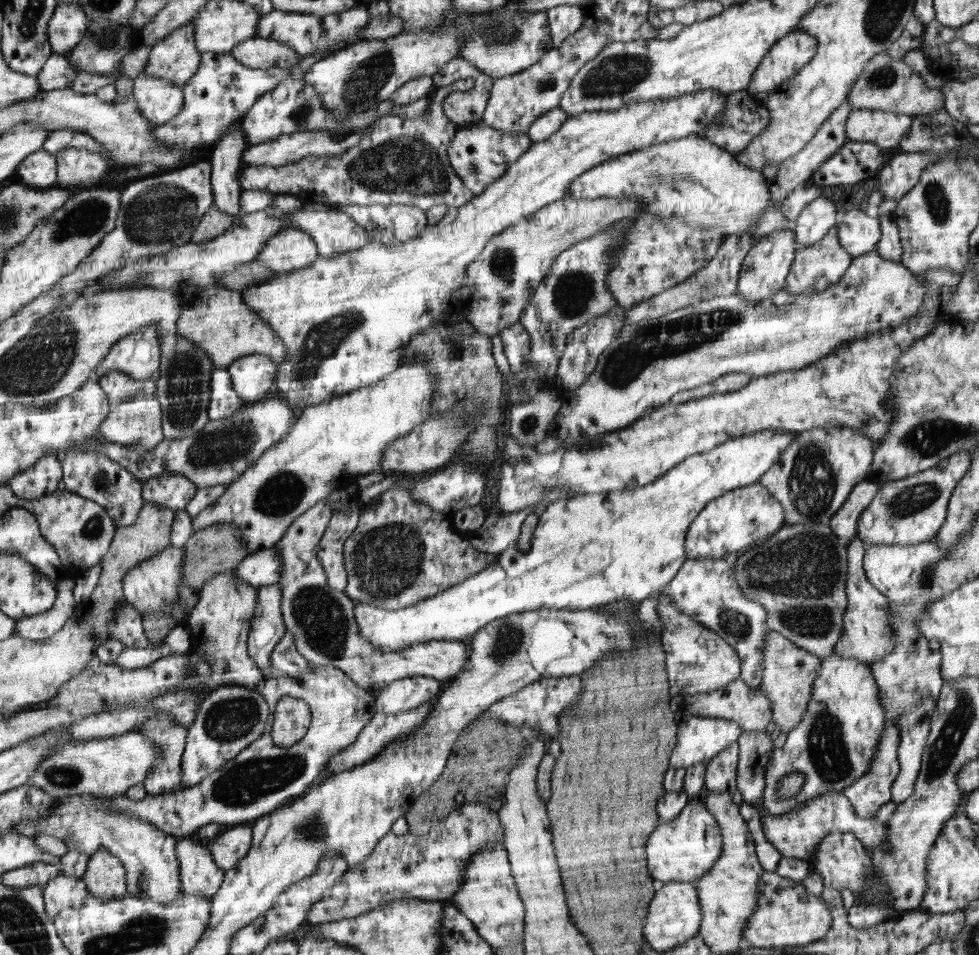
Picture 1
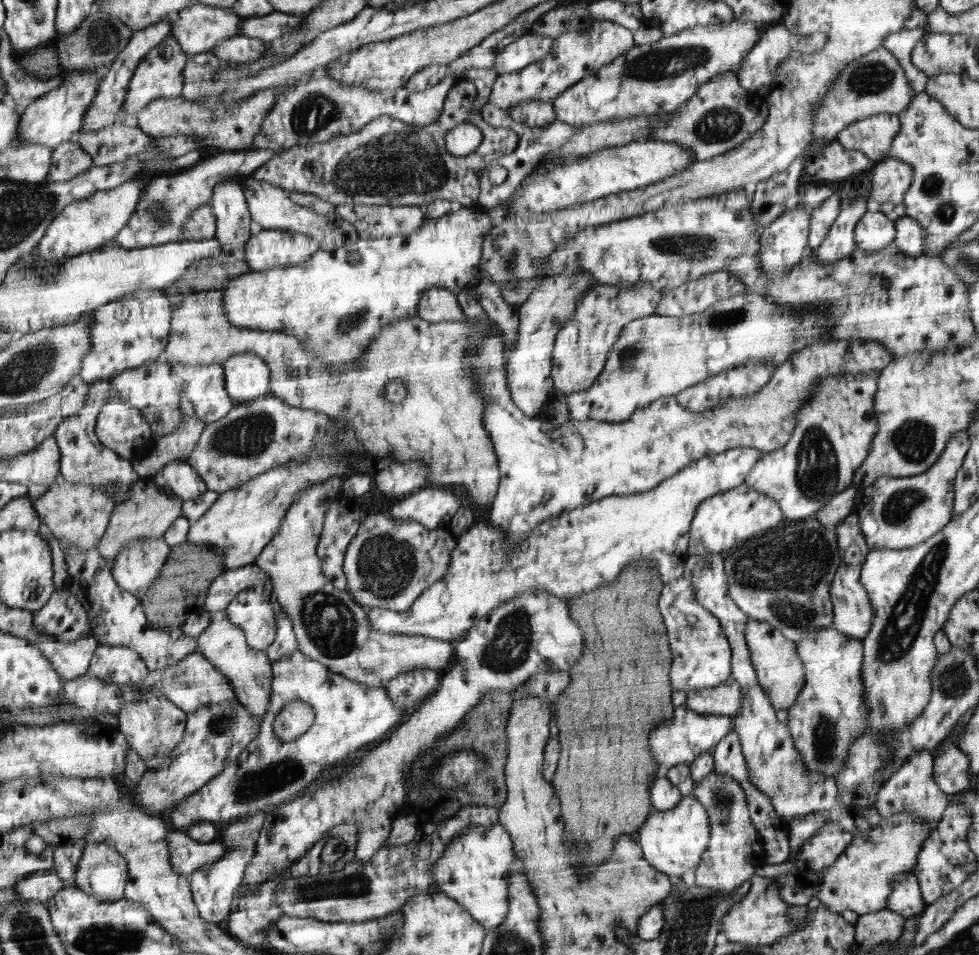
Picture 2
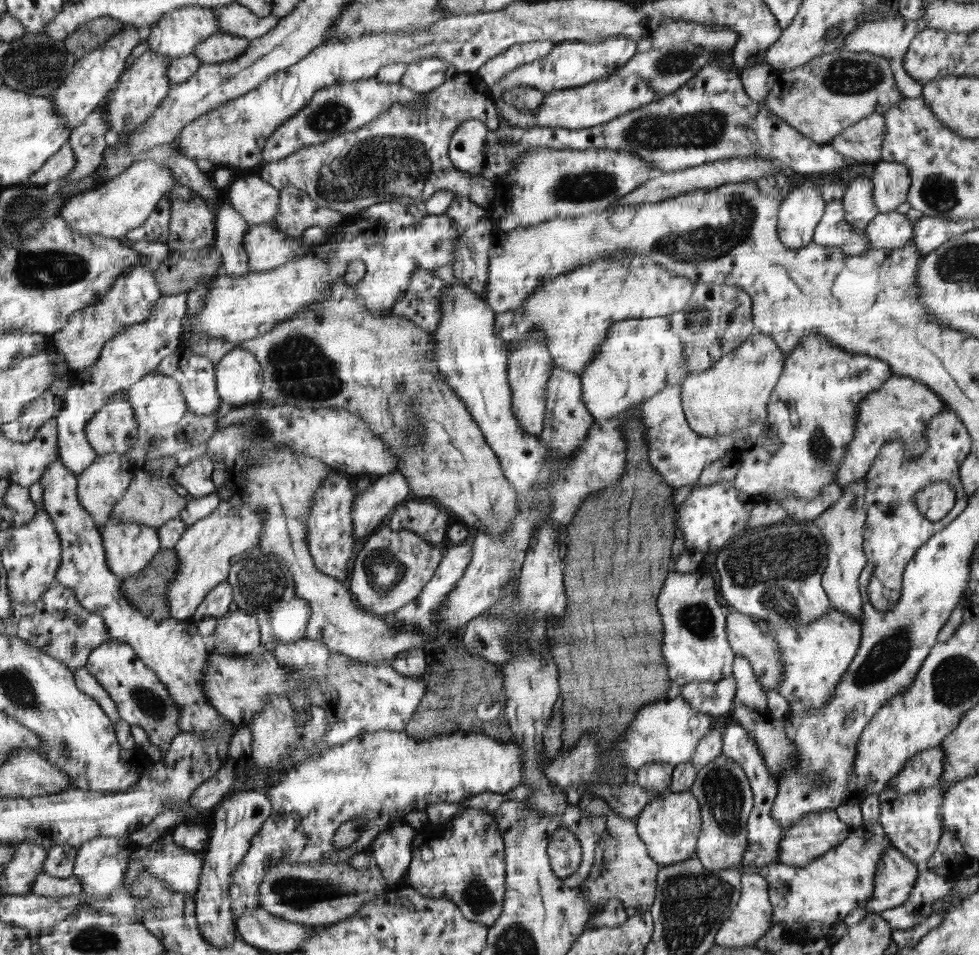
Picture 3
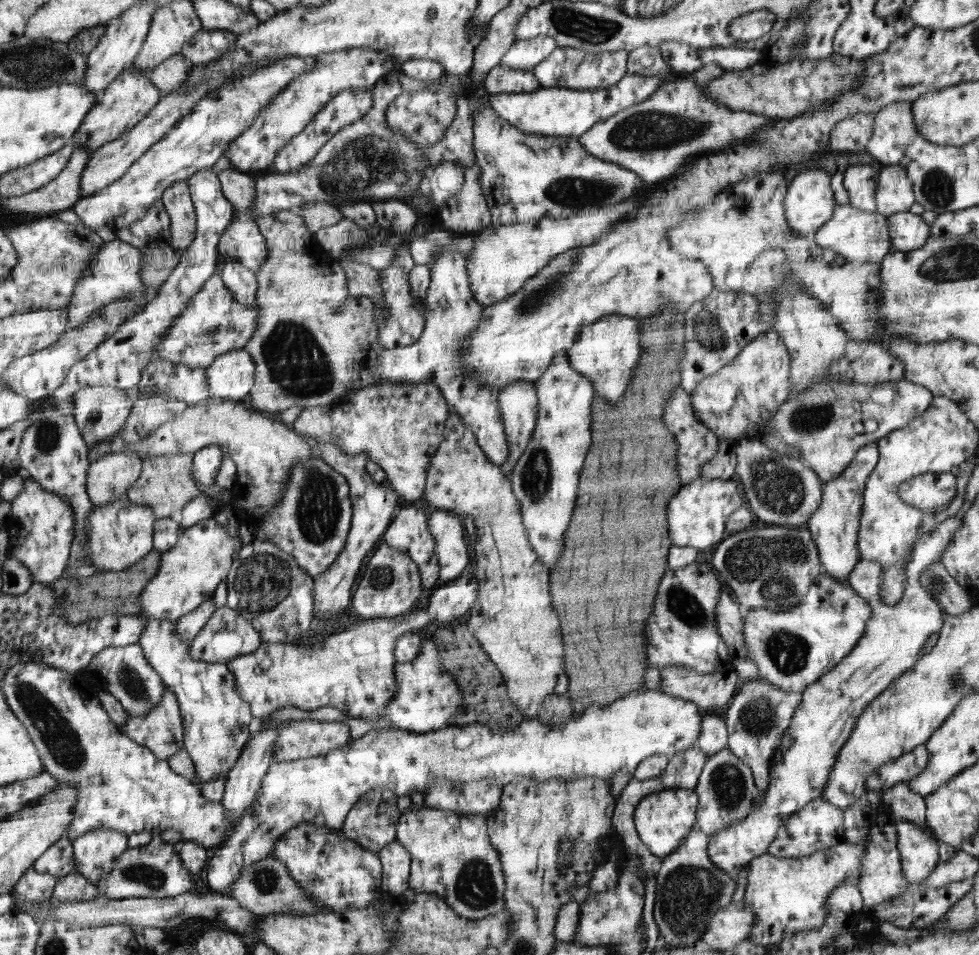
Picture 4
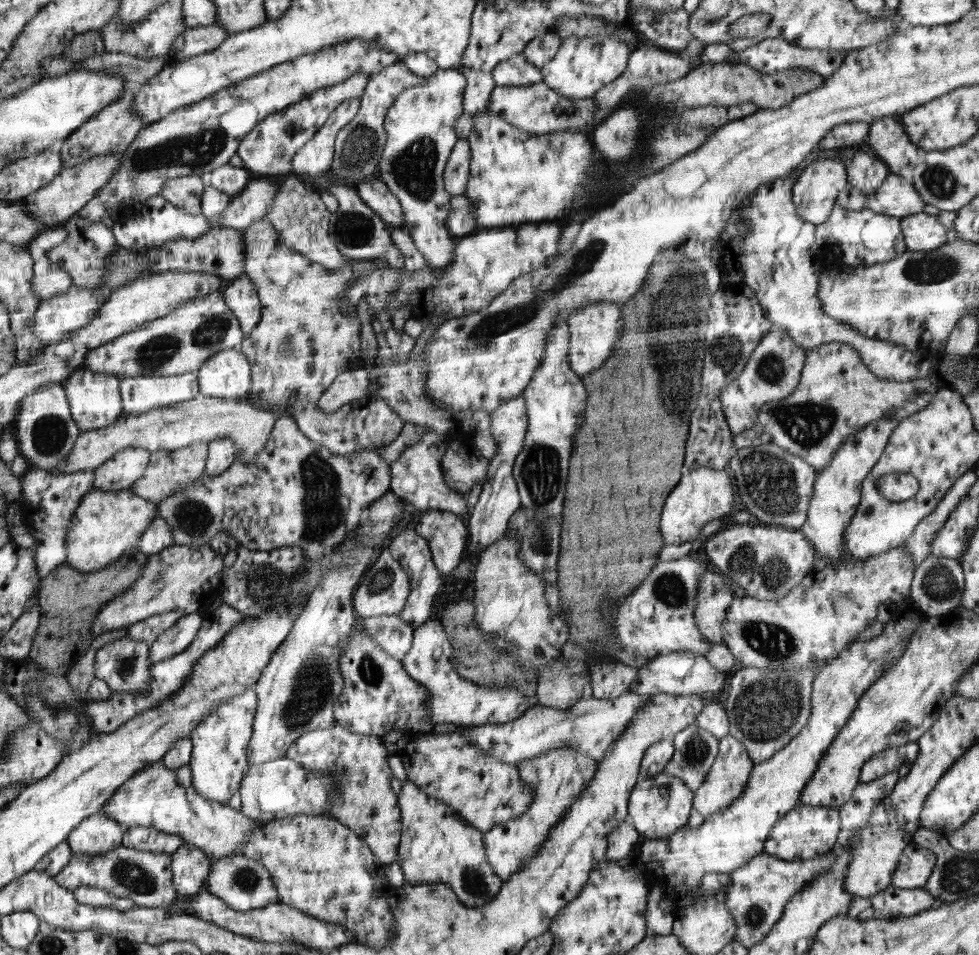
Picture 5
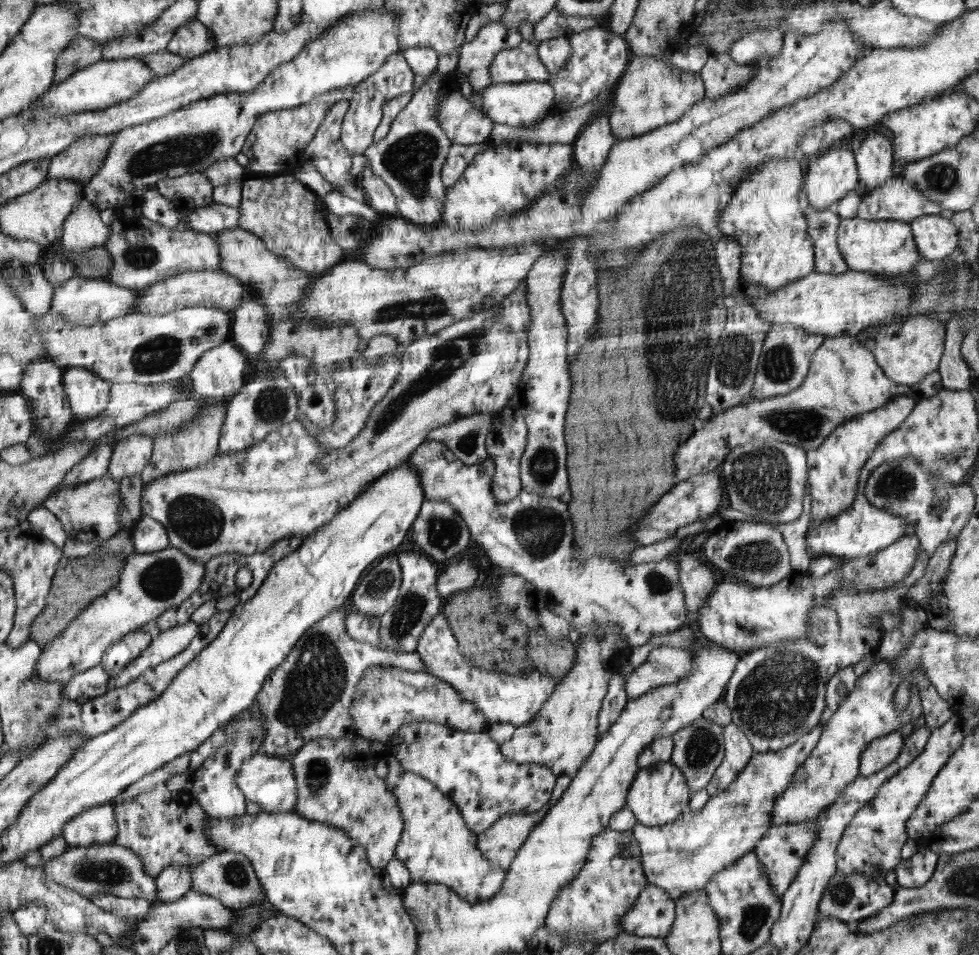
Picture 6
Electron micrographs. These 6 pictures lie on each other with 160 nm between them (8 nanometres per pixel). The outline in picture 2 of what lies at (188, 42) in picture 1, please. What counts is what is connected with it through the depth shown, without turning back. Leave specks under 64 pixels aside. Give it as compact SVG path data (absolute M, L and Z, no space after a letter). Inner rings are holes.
M172 36L164 38L158 46L149 50L148 54L135 68L134 74L130 79L127 95L122 106L127 116L136 116L140 110L148 106L149 102L155 98L164 97L166 100L181 97L185 82L184 70L189 57L184 52L180 42L177 41L177 38Z

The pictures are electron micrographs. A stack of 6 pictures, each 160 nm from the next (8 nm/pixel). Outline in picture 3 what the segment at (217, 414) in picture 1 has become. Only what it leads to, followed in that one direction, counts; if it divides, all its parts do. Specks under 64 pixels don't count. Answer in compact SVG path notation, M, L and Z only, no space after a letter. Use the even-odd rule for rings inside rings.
M179 351L168 356L155 371L178 382L188 407L196 414L212 415L223 405L219 398L215 364L210 359L188 351Z

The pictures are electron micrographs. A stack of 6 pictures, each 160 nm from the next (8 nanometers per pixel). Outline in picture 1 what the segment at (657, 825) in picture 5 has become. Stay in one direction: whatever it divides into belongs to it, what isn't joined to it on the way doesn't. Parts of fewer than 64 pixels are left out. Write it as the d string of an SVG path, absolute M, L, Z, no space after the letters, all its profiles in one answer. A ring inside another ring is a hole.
M693 801L673 820L660 819L656 831L648 836L646 843L647 870L654 881L662 884L672 882L692 883L700 881L712 870L723 853L723 835L715 815L704 802Z

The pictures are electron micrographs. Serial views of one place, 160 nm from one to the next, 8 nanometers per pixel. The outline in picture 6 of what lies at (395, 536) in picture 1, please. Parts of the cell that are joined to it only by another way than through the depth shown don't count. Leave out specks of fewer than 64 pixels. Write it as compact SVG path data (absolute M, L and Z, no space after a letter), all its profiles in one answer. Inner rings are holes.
M397 555L380 559L367 571L352 594L354 610L369 616L381 617L395 606L402 585L402 567Z

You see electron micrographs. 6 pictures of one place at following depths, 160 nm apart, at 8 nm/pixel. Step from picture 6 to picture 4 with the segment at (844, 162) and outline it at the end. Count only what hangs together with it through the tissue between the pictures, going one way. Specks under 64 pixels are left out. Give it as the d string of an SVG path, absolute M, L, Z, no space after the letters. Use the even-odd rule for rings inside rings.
M815 169L795 176L783 200L785 219L788 226L800 237L812 237L814 233L832 216L835 207L834 191L830 187L830 173Z

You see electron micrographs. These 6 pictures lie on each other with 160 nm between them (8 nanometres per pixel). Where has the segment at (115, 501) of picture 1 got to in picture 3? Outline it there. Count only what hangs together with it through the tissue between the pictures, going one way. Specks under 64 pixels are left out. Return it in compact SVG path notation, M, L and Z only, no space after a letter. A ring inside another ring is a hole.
M188 290L176 296L162 294L155 302L149 320L127 326L123 332L106 342L98 361L86 371L70 371L72 385L61 398L61 409L55 420L59 457L72 474L82 474L100 457L84 434L96 412L114 397L127 393L144 376L155 371L168 356L179 352L184 332L183 318L187 312L187 294Z

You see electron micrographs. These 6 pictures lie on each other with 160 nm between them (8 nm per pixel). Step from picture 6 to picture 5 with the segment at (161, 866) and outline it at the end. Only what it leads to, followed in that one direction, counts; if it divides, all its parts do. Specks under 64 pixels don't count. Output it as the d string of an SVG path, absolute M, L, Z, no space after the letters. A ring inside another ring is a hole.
M144 826L127 827L124 829L123 847L138 851L174 854L184 846L182 837L156 831L156 828Z

